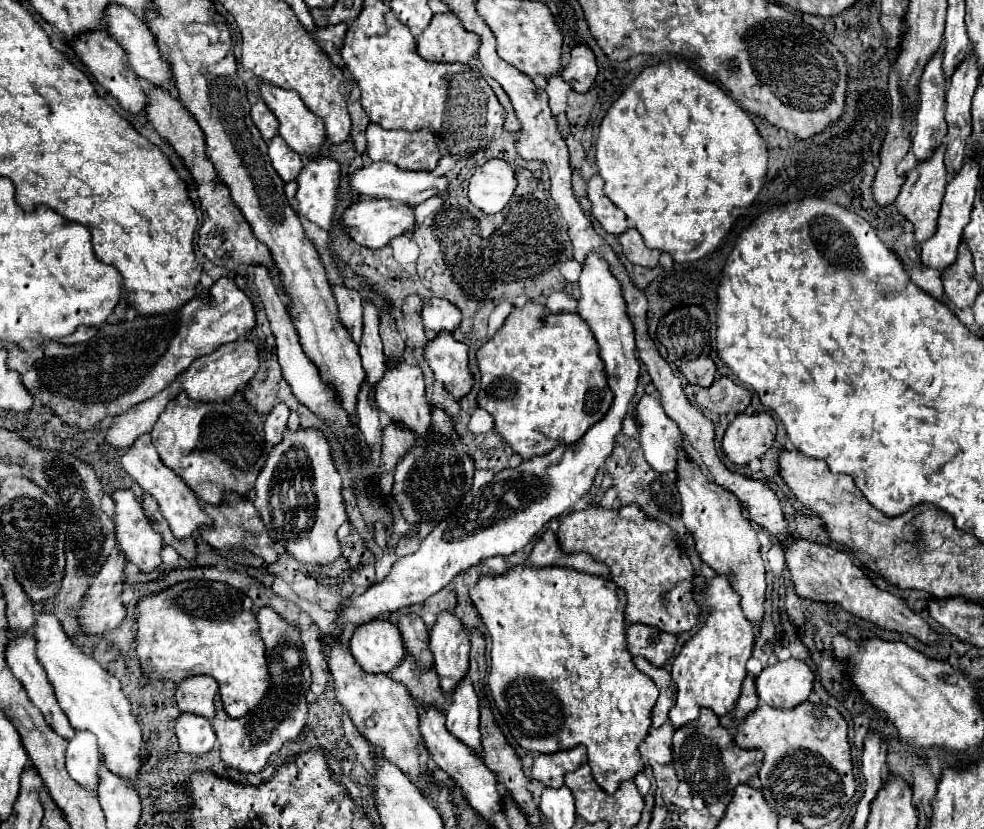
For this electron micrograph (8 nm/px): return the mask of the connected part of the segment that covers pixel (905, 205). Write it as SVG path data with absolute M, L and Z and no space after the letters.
M940 146L938 152L934 152L934 156L928 162L920 162L912 172L908 172L906 182L896 198L898 214L914 224L914 238L920 244L930 240L930 236L934 236L934 232L936 232L936 224L938 224L936 220L940 214L946 182L948 182L948 174L944 168L944 146Z

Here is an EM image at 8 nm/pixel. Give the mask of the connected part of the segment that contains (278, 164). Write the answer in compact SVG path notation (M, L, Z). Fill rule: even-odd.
M274 136L268 142L268 156L272 160L274 170L280 174L284 182L290 182L298 176L302 168L302 158L280 136Z

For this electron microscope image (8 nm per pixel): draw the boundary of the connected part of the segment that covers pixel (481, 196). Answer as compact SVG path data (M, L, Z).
M488 160L478 166L468 184L468 198L486 214L500 212L514 194L514 168L504 160Z

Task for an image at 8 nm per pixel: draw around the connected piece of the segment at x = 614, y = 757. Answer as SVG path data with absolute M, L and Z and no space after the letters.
M520 564L508 574L480 576L470 598L492 636L488 686L516 742L524 750L538 754L552 754L578 744L586 746L592 776L606 794L614 794L622 782L634 780L636 774L644 772L638 746L646 740L652 726L658 688L646 674L634 668L626 648L624 592L602 576L568 568L538 570Z

